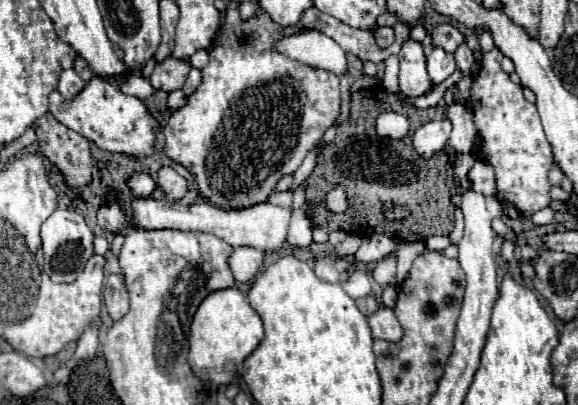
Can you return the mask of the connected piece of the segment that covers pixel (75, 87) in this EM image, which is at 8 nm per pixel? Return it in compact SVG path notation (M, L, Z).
M64 69L60 79L58 79L58 91L66 97L66 99L72 99L76 93L82 91L86 83L78 77L78 73L74 69Z

